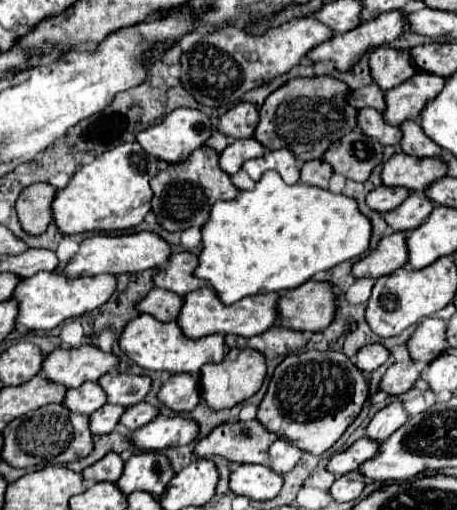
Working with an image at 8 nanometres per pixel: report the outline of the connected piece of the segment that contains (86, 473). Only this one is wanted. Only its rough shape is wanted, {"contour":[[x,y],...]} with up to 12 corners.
{"contour":[[110,452],[82,470],[86,484],[116,482],[124,462]]}

